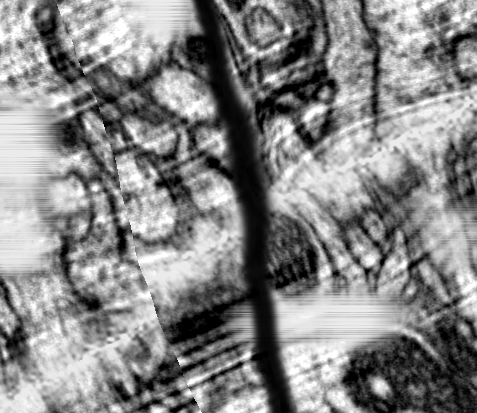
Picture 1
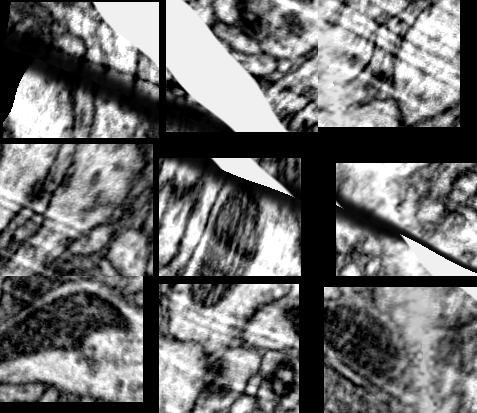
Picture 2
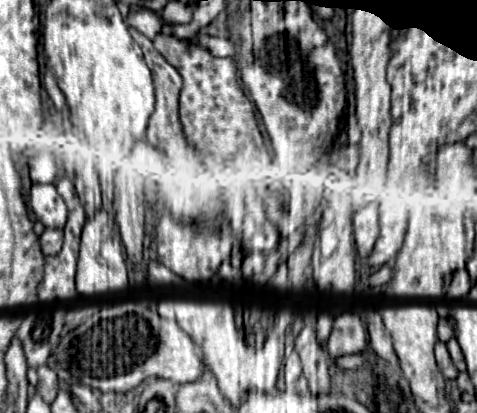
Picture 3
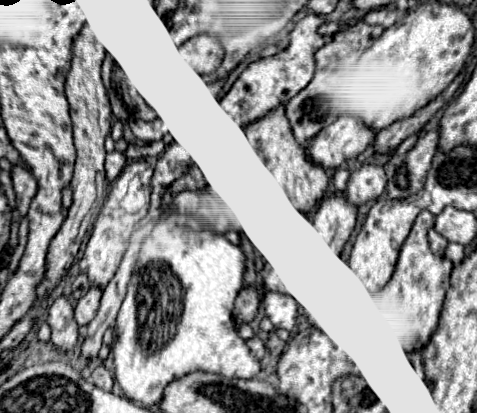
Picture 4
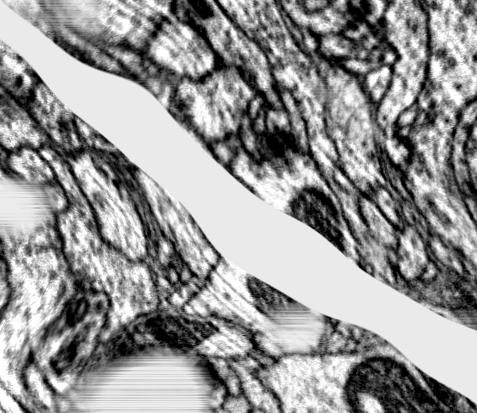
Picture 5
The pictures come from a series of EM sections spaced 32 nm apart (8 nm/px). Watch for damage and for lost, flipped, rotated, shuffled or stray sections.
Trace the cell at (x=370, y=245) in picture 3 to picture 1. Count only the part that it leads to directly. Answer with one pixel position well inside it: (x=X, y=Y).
(x=314, y=113)

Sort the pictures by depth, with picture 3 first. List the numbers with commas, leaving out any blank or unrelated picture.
3, 2, 5, 1, 4

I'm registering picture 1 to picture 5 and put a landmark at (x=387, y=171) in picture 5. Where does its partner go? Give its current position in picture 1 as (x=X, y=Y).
(x=372, y=188)

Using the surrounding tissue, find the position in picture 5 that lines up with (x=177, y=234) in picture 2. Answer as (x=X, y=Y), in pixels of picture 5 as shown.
(x=363, y=213)

